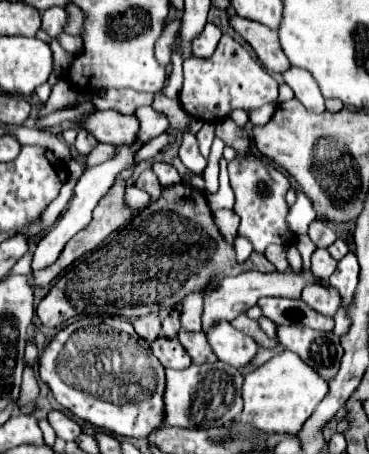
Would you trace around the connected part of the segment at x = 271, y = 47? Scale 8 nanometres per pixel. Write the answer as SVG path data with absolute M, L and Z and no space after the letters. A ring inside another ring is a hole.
M235 16L231 18L231 26L235 28L237 34L243 36L245 42L251 44L251 48L255 50L257 58L261 60L261 64L269 70L269 72L277 72L283 74L285 70L289 70L289 60L277 40L277 32L271 28L265 28L259 22Z

